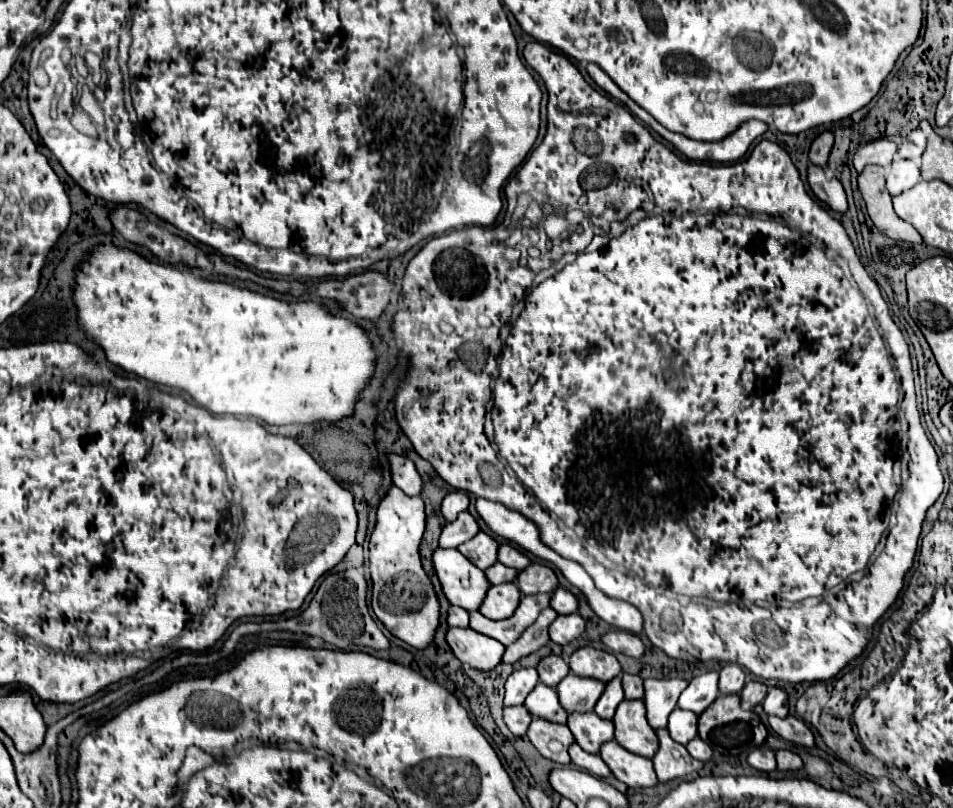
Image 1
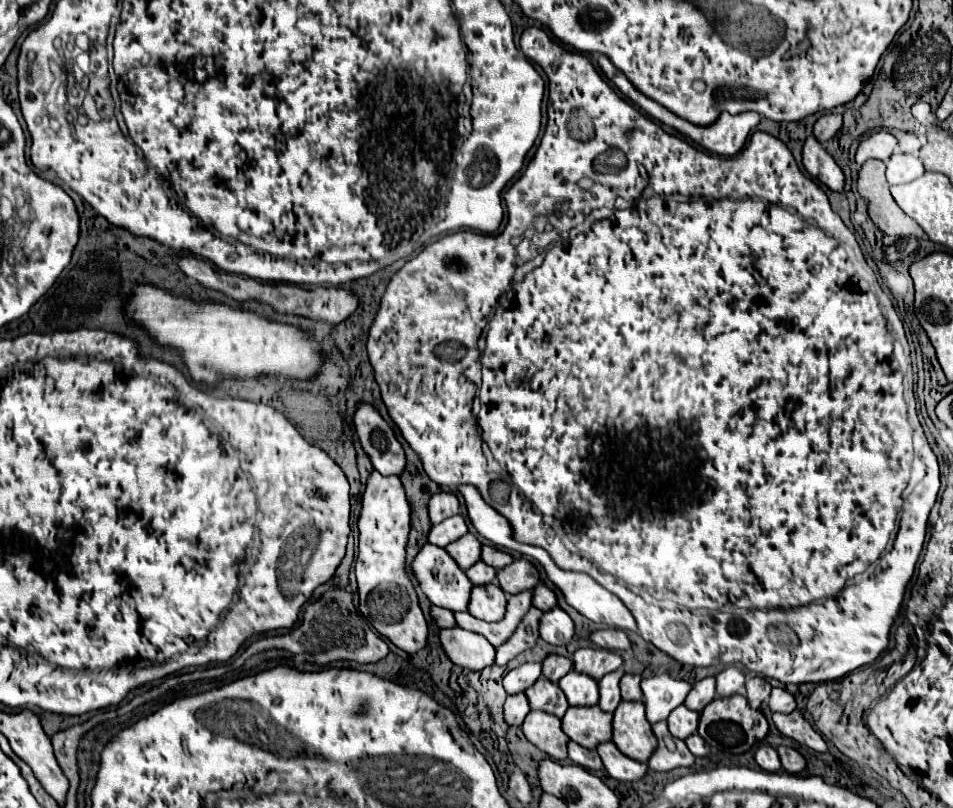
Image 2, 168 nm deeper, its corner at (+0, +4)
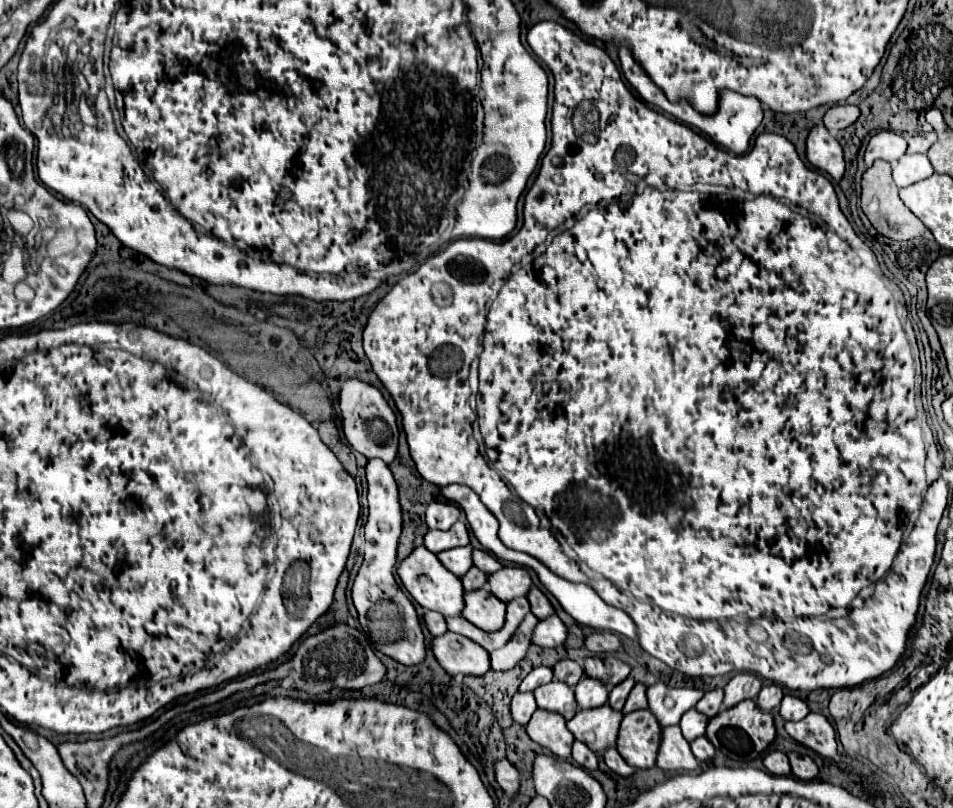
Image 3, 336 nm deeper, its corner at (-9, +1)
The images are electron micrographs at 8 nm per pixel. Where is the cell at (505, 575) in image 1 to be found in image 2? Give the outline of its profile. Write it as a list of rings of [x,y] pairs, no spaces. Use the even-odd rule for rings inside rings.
[[[476,562],[474,566],[470,566],[466,570],[468,574],[468,580],[476,586],[476,584],[488,584],[488,582],[494,582],[496,580],[496,570],[494,568],[488,568],[484,562]]]

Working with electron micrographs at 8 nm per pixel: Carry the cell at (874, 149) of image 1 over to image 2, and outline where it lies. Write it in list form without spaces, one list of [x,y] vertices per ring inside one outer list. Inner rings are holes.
[[[880,130],[880,132],[868,136],[866,140],[862,140],[862,142],[858,144],[856,164],[862,166],[862,164],[864,164],[866,160],[870,160],[870,158],[878,158],[878,160],[886,162],[886,160],[892,156],[894,148],[896,148],[896,138],[894,138],[890,132]]]

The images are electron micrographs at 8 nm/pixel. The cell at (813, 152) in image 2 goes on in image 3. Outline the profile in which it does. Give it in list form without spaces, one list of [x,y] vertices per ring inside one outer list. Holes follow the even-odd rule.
[[[823,125],[813,127],[807,137],[807,159],[813,167],[817,167],[819,171],[825,171],[835,181],[841,181],[845,175],[843,149]]]

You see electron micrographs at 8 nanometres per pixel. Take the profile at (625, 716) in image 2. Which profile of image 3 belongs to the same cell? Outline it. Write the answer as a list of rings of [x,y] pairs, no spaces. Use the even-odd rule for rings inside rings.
[[[649,709],[627,713],[621,721],[617,751],[621,757],[639,769],[655,767],[655,757],[661,743],[661,725]]]

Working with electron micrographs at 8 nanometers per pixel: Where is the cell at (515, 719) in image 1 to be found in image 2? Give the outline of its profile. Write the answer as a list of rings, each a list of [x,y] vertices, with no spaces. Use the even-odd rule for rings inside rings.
[[[524,692],[506,698],[506,702],[504,702],[506,724],[510,724],[510,726],[522,726],[522,722],[524,722],[528,712],[530,712],[530,706],[528,706],[528,700],[526,700]]]

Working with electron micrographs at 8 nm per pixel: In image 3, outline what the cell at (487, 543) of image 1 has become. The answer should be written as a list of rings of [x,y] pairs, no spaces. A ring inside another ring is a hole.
[[[473,545],[467,547],[455,547],[455,549],[445,549],[441,553],[437,553],[439,561],[457,577],[463,577],[471,567],[473,567]]]

